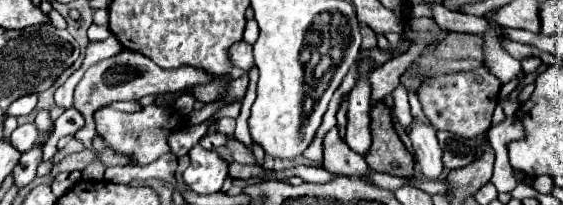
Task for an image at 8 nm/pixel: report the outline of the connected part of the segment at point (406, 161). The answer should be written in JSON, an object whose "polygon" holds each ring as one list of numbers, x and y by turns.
{"polygon":[[378,101,372,107,370,117,372,117,372,125,370,125,372,145,370,151,366,153,368,167,372,171,380,171,396,177,412,177,414,161,394,129,392,109,384,101]]}

